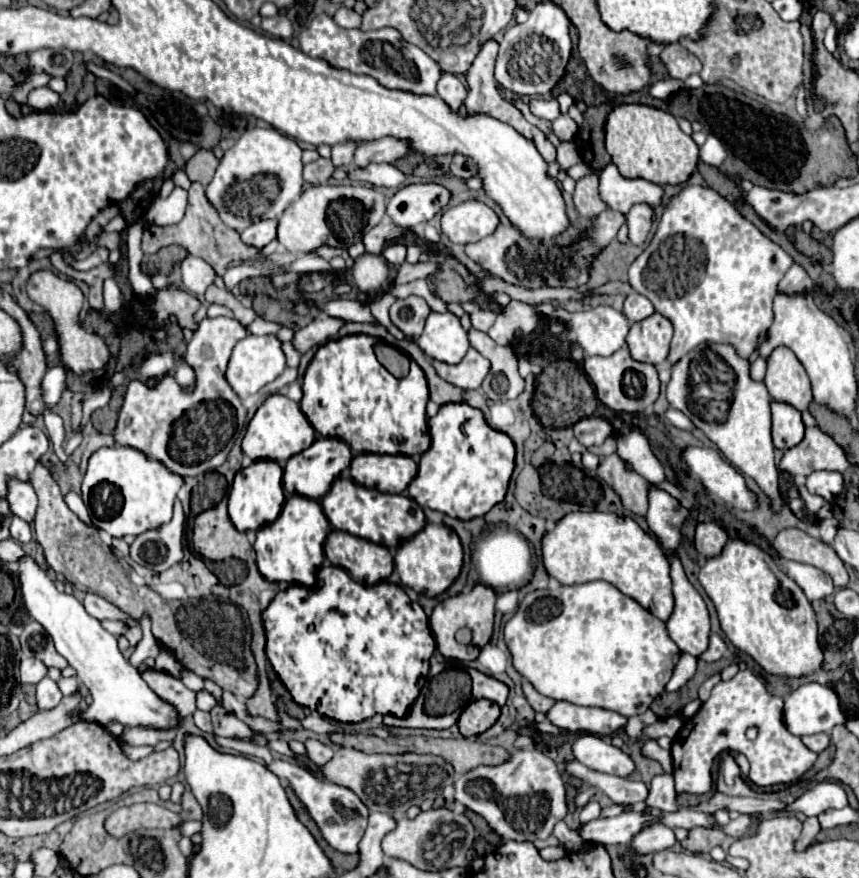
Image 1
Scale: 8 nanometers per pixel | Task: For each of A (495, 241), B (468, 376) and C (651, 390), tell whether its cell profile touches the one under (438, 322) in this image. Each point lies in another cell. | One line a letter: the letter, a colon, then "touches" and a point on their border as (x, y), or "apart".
A: apart
B: touches (463, 357)
C: apart

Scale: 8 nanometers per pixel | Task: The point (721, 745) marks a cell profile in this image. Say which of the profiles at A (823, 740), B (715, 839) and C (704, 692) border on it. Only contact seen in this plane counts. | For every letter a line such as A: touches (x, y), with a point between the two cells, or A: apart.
A: touches (807, 747)
B: apart
C: touches (711, 690)

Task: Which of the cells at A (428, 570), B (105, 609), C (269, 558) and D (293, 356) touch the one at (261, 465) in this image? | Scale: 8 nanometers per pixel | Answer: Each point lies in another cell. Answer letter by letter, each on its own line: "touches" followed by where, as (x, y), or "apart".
A: apart
B: apart
C: touches (277, 515)
D: apart

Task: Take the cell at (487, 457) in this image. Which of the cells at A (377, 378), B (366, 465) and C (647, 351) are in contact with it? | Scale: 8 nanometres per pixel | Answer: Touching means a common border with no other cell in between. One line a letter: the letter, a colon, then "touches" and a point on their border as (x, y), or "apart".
A: touches (430, 439)
B: touches (414, 475)
C: apart

